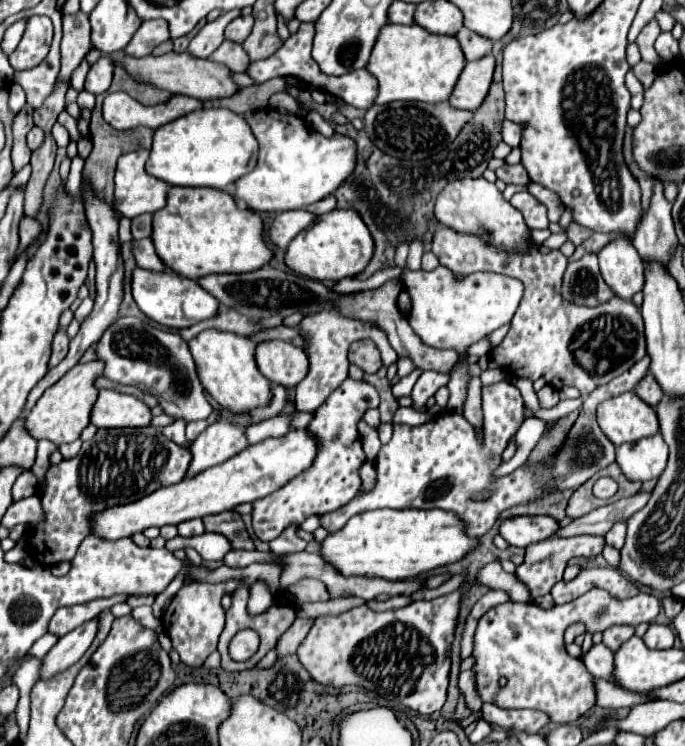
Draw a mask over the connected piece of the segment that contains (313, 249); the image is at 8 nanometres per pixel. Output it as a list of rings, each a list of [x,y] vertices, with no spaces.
[[[332,210],[316,218],[316,222],[300,232],[286,250],[286,266],[296,274],[314,278],[314,280],[332,280],[350,278],[360,274],[372,260],[374,244],[372,234],[364,226],[364,220],[356,210]]]

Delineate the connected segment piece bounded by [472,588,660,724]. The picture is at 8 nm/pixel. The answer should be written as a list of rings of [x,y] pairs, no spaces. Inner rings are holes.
[[[602,588],[578,596],[572,602],[542,610],[536,604],[506,602],[490,608],[476,626],[474,632],[474,666],[476,692],[482,702],[492,702],[504,710],[538,708],[544,710],[554,724],[576,722],[594,706],[592,674],[584,662],[572,658],[564,648],[564,630],[576,622],[586,626],[588,634],[604,632],[610,626],[638,626],[642,622],[654,622],[660,612],[660,602],[652,594],[638,594],[630,600],[614,600]],[[508,676],[504,688],[498,686],[498,678]]]

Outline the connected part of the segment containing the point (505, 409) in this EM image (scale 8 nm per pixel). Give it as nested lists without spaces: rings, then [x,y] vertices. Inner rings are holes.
[[[644,356],[640,362],[636,362],[630,370],[626,370],[624,374],[620,374],[618,378],[614,378],[612,382],[596,388],[592,394],[588,394],[584,398],[584,404],[580,408],[580,414],[576,418],[576,422],[572,424],[564,444],[560,446],[560,450],[548,460],[548,462],[536,462],[536,464],[528,464],[524,462],[520,468],[516,468],[512,474],[494,478],[494,472],[502,466],[502,452],[508,444],[508,440],[516,434],[516,430],[520,428],[522,420],[524,420],[524,400],[520,396],[520,390],[510,384],[510,382],[498,382],[498,384],[490,384],[482,388],[482,414],[484,414],[484,422],[482,422],[482,440],[476,436],[476,428],[466,422],[466,418],[462,418],[462,414],[452,414],[452,412],[444,412],[440,416],[436,416],[432,422],[424,422],[424,426],[406,426],[406,424],[396,424],[394,426],[394,436],[392,440],[380,448],[378,452],[378,482],[370,492],[362,492],[356,494],[356,498],[352,498],[352,502],[348,502],[346,506],[340,506],[340,510],[322,514],[322,528],[326,528],[328,532],[336,532],[340,528],[344,528],[344,524],[366,510],[376,510],[376,508],[444,508],[444,510],[452,510],[456,512],[466,524],[468,524],[468,534],[470,536],[482,536],[486,534],[494,522],[498,520],[498,516],[514,506],[528,506],[534,502],[540,502],[542,496],[546,494],[546,488],[550,490],[576,490],[580,488],[584,482],[588,482],[598,470],[606,468],[608,464],[614,462],[614,454],[616,448],[614,444],[604,436],[604,432],[600,430],[598,422],[596,422],[596,408],[600,402],[610,400],[622,392],[632,390],[648,372],[650,366],[650,356]],[[478,492],[488,492],[490,496],[484,500],[476,500],[474,496]]]

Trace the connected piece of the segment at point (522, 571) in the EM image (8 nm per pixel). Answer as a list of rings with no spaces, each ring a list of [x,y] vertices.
[[[572,536],[572,538],[548,538],[544,542],[536,542],[526,548],[524,562],[516,568],[516,576],[530,588],[532,598],[544,596],[550,592],[550,588],[562,580],[562,572],[570,558],[574,556],[596,556],[602,552],[604,536]]]

